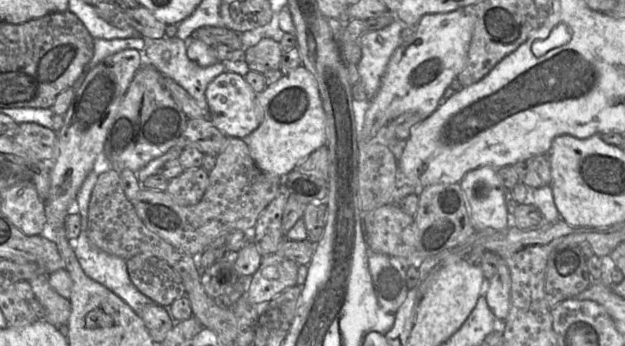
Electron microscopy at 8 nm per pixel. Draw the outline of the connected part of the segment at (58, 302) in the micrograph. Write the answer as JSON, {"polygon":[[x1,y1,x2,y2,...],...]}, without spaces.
{"polygon":[[40,274,28,282,32,286,35,299,44,308,43,319,56,327,68,324,71,314,70,300,52,289,48,275]]}

